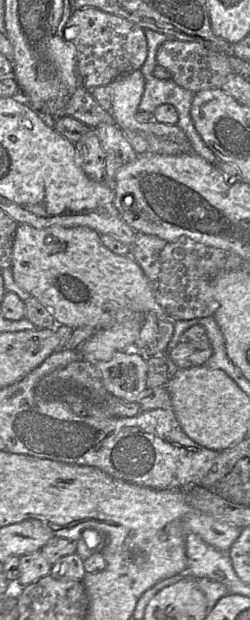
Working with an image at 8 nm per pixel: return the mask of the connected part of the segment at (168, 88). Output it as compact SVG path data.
M144 29L144 32L147 38L148 56L145 63L141 67L141 72L145 80L145 87L140 104L138 106L138 111L154 113L157 107L162 104L173 105L177 109L179 116L176 125L181 128L186 134L191 144L191 150L206 159L207 161L216 165L218 158L201 138L200 134L195 128L194 122L191 117L191 106L195 93L179 86L171 78L166 80L160 80L154 76L154 68L157 65L157 51L164 42L170 39L170 37L165 34L153 31L151 29Z

